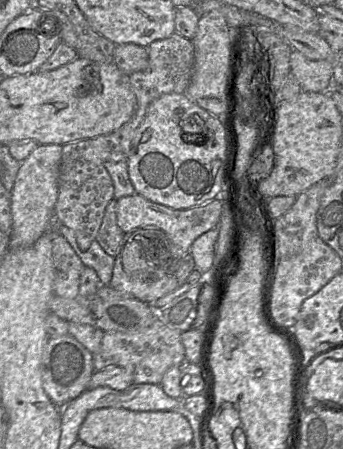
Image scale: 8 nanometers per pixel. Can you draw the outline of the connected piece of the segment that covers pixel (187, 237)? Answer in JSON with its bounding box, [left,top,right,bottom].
[117,194,222,260]

